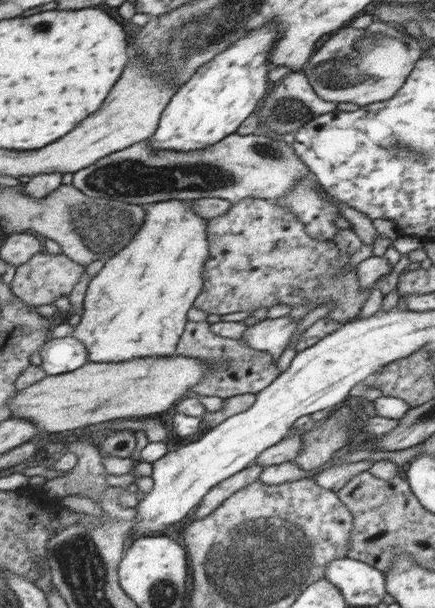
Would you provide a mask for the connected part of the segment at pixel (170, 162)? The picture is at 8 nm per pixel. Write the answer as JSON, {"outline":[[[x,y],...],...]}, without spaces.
{"outline":[[[235,132],[210,148],[188,152],[152,148],[146,140],[105,156],[97,163],[73,173],[72,184],[89,197],[147,206],[165,200],[208,197],[222,198],[231,203],[246,198],[276,200],[288,191],[297,190],[302,181],[308,181],[311,184],[309,190],[318,189],[325,199],[337,206],[339,216],[351,224],[361,244],[373,246],[375,239],[381,237],[367,216],[323,192],[323,188],[317,184],[309,168],[301,163],[290,144],[281,140],[272,141],[263,133],[239,135]]]}

